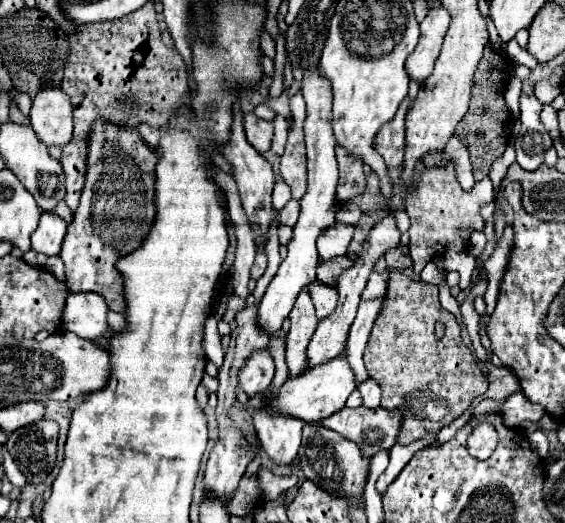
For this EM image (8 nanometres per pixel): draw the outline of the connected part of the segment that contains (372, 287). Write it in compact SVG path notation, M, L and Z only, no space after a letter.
M371 272L369 276L369 282L367 282L367 290L363 292L363 300L377 300L377 298L383 298L385 296L385 290L387 290L387 274L377 274L377 272Z

